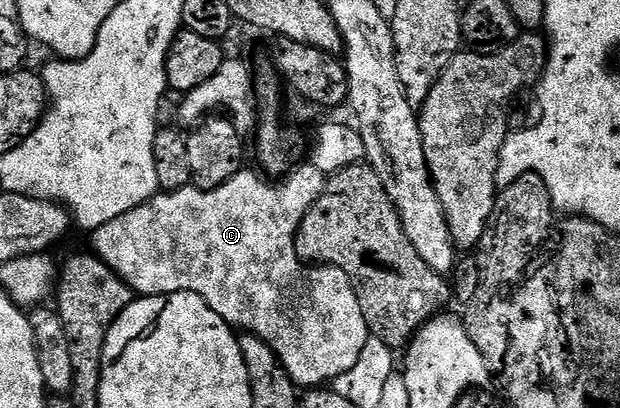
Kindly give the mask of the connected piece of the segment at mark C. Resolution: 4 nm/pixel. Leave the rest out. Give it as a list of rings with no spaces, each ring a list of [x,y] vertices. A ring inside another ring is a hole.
[[[297,164],[287,175],[281,176],[275,185],[275,180],[261,175],[259,172],[251,173],[248,167],[241,169],[234,179],[219,185],[217,189],[198,189],[189,187],[179,189],[173,193],[157,192],[155,197],[145,203],[126,211],[126,215],[118,215],[118,219],[110,219],[102,227],[98,227],[91,234],[95,256],[106,262],[118,276],[131,287],[133,294],[141,297],[162,297],[165,293],[196,293],[211,309],[218,311],[227,325],[233,330],[253,333],[258,339],[262,339],[278,355],[282,367],[292,377],[292,382],[298,387],[320,387],[325,383],[332,383],[336,377],[350,371],[359,361],[364,346],[370,334],[368,324],[362,315],[362,307],[358,303],[358,295],[350,283],[350,279],[336,265],[327,263],[319,267],[301,261],[296,254],[296,228],[302,223],[304,216],[310,211],[310,207],[322,195],[326,175],[314,164]]]

